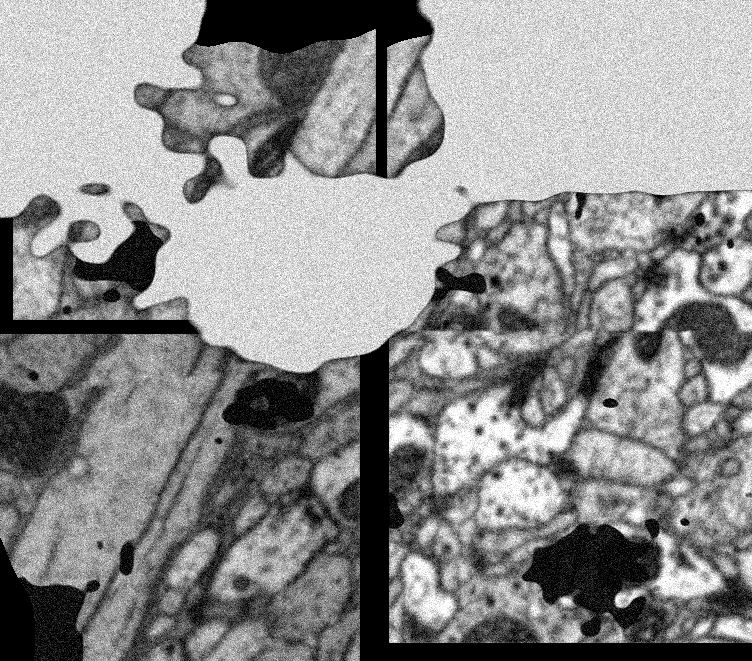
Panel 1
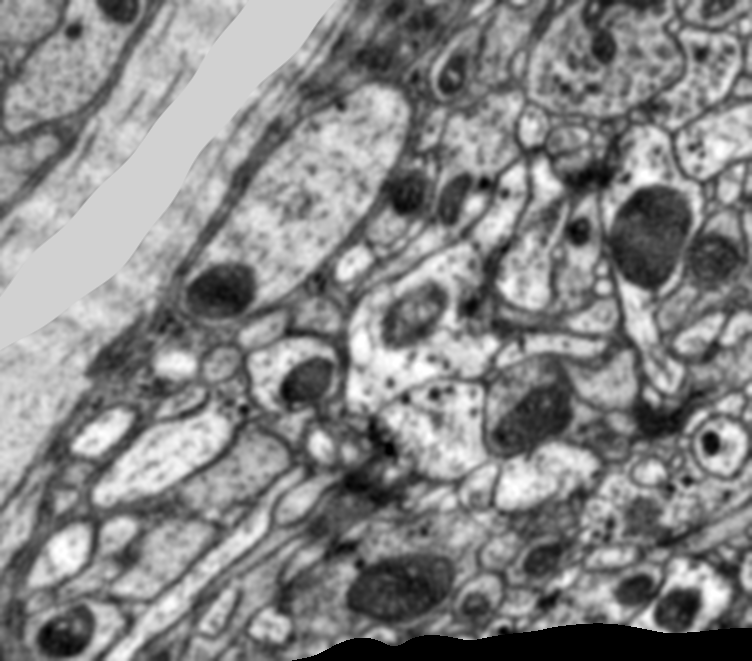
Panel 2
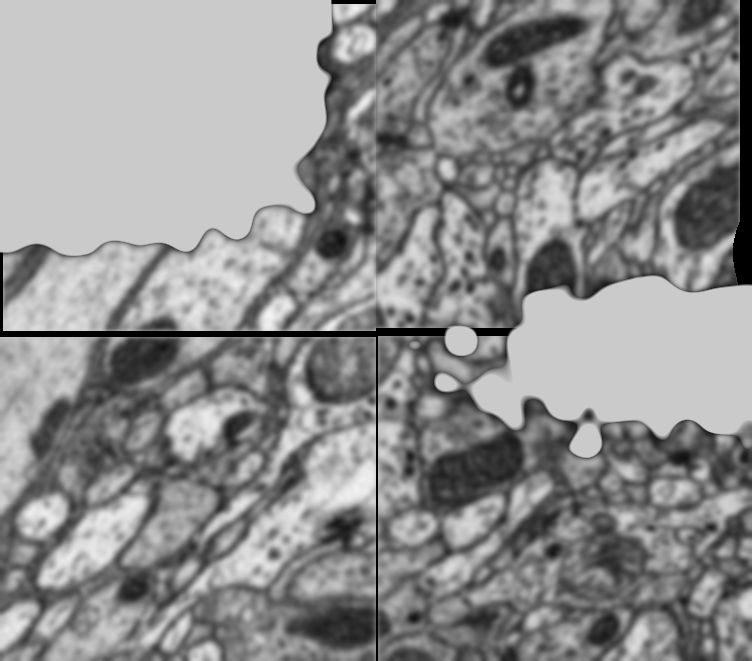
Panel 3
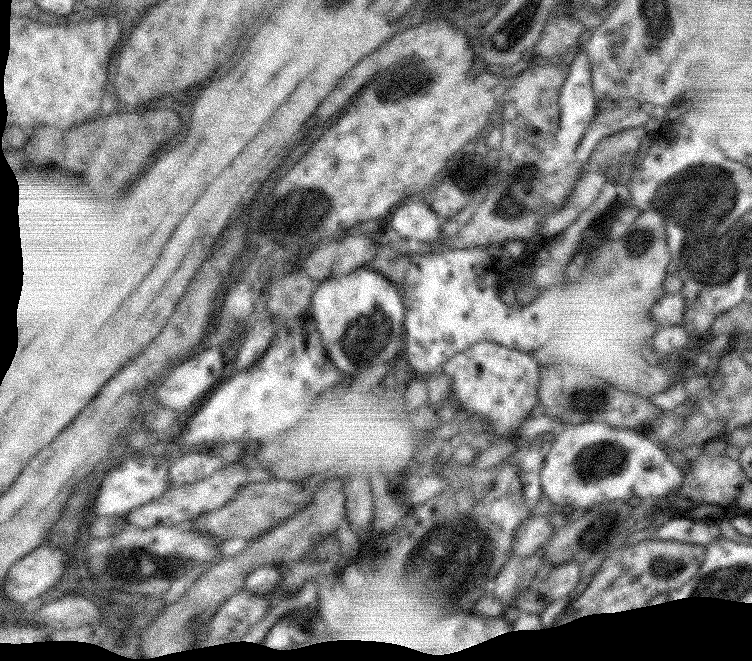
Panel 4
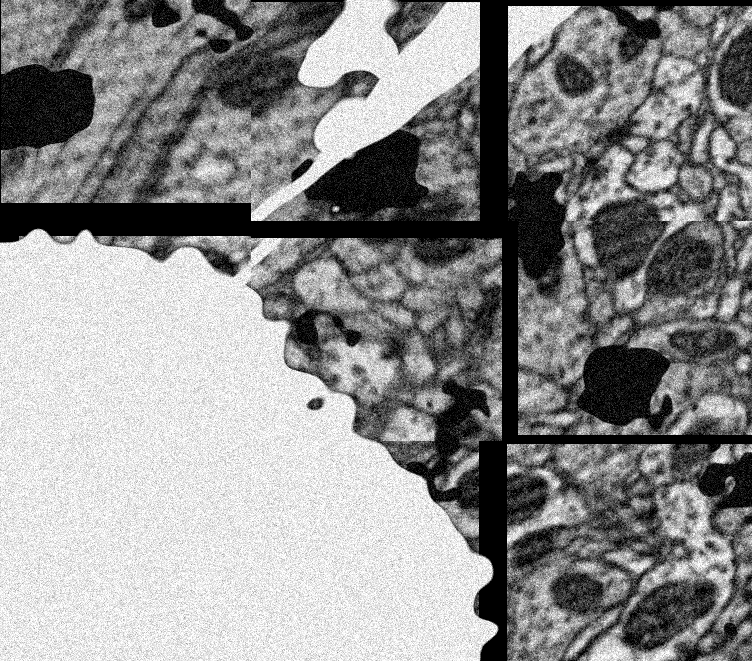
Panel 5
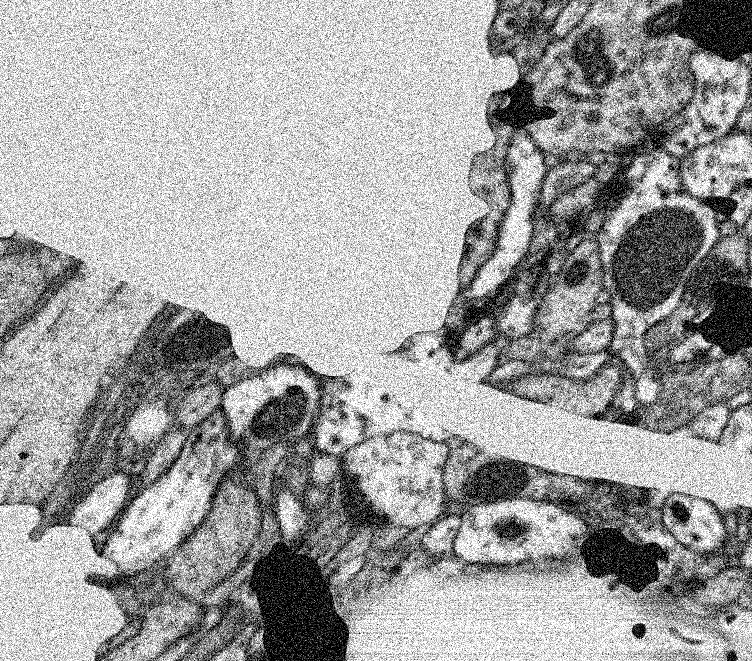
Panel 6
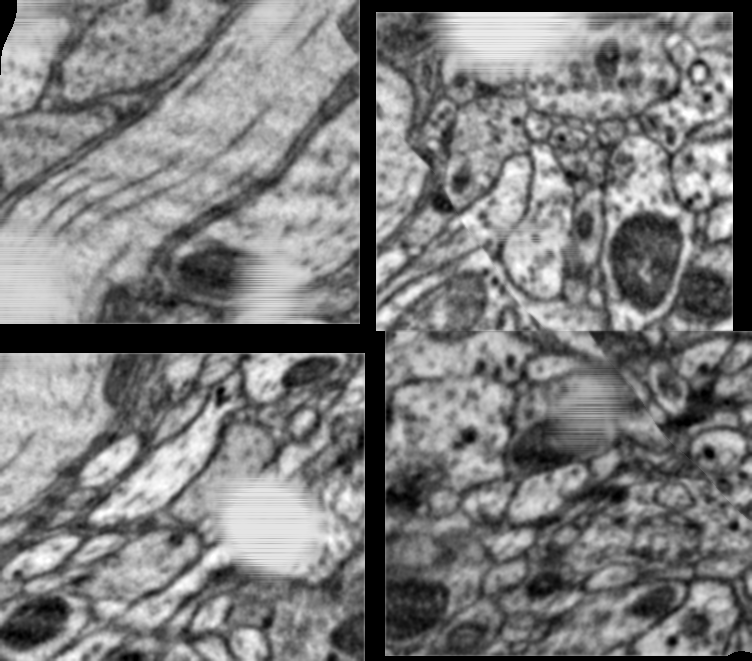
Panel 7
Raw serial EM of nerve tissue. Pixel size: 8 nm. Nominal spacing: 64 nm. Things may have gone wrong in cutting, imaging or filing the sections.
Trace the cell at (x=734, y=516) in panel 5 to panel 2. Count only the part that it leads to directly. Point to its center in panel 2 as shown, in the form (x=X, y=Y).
(x=698, y=544)

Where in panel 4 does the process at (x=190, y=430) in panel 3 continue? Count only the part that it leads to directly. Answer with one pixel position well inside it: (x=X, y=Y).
(x=364, y=319)

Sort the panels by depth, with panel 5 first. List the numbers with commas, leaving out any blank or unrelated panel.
5, 1, 4, 6, 2, 7, 3

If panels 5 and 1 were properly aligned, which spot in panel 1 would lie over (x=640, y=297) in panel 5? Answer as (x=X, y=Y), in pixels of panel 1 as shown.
(x=744, y=378)

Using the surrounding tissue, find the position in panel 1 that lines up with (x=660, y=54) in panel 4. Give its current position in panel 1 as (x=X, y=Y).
(x=631, y=198)

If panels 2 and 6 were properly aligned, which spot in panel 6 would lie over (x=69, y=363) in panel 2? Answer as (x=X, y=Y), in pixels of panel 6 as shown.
(x=48, y=434)

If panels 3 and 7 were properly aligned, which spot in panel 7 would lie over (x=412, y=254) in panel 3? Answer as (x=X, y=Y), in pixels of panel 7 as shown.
(x=499, y=191)

